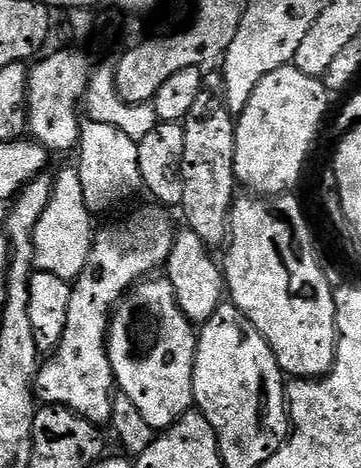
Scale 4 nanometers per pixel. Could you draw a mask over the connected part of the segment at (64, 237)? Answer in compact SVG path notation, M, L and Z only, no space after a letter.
M76 171L61 172L53 180L53 193L47 202L47 208L43 210L43 216L33 231L33 267L38 272L55 274L55 278L63 278L70 282L77 279L77 276L87 266L87 258L91 254L93 237L95 235L94 217L84 204L83 188L80 185L80 178Z

